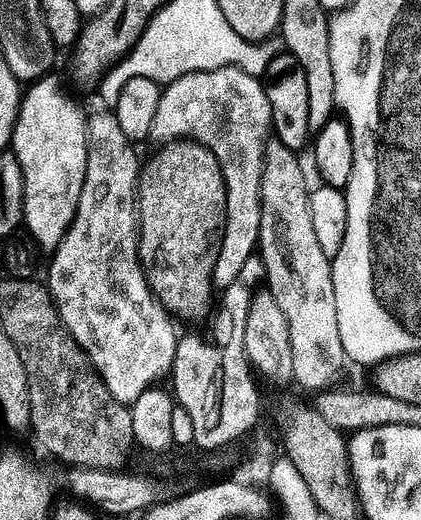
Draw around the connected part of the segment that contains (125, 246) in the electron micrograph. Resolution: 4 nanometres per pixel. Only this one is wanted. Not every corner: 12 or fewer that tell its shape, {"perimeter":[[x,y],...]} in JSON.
{"perimeter":[[115,112],[46,284],[76,344],[96,317],[164,317],[140,262],[142,157]]}

